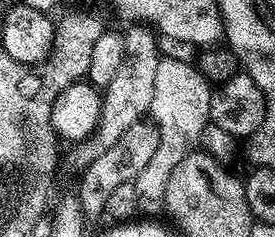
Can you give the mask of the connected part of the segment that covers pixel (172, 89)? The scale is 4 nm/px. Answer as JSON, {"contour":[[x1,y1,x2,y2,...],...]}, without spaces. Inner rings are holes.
{"contour":[[160,58,153,80,153,101,149,112,150,122,158,128,159,140,156,152,153,153,153,157,149,157,149,165,141,169,141,173,133,180,138,194,144,200,162,200,165,185,169,185,169,173,173,173,179,162,196,150,211,117,212,90,212,84,194,62]]}

